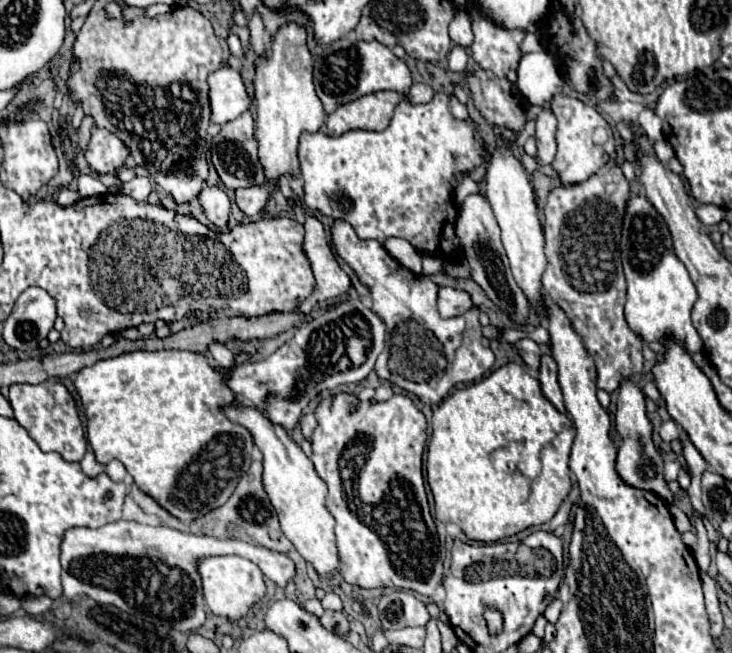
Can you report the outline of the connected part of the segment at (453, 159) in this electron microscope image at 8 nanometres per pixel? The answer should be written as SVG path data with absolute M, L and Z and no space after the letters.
M436 94L428 104L410 104L406 98L396 106L390 126L382 132L350 130L342 136L328 136L322 130L302 132L298 146L298 160L302 162L304 204L330 218L344 218L350 222L360 238L374 238L384 242L390 236L402 236L420 254L446 258L462 252L456 234L448 234L448 222L456 222L456 206L452 202L450 178L456 172L468 172L480 166L480 142L474 138L476 124L472 120L456 120L450 114L448 98Z

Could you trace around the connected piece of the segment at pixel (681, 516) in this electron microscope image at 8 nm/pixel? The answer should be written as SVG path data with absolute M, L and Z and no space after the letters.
M672 506L672 518L674 518L674 524L676 524L676 528L678 528L680 532L694 530L694 526L692 526L690 518L688 518L688 516L678 508L678 506Z

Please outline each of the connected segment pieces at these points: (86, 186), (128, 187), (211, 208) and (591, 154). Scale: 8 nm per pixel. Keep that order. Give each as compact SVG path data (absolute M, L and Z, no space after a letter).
M80 174L78 176L78 194L82 198L90 198L90 196L100 196L100 194L106 194L108 188L102 184L102 182L96 182L96 178L92 176L86 176L86 174Z
M134 176L130 182L122 182L120 194L132 196L134 200L146 200L150 194L150 180L146 176Z
M204 186L204 190L200 192L200 204L204 208L206 218L218 226L218 228L226 228L228 226L228 218L230 218L230 198L224 190L216 188L216 186Z
M556 94L552 98L552 106L550 108L552 108L552 112L554 112L556 120L558 120L558 128L556 128L558 152L556 152L556 158L552 162L552 168L556 170L556 174L558 174L558 178L560 178L562 184L584 182L592 174L596 174L610 160L610 154L612 154L610 144L606 142L604 146L600 146L592 138L592 134L594 134L596 128L606 128L608 134L610 134L610 128L608 128L606 120L598 114L598 110L594 106L588 106L588 104L584 104L578 98Z

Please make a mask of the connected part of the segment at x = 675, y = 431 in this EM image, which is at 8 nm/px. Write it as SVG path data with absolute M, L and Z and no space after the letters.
M674 420L664 422L664 424L662 424L662 428L660 428L660 436L662 436L662 440L666 440L666 442L676 440L676 438L680 436L680 428L678 428L678 424L676 424Z

